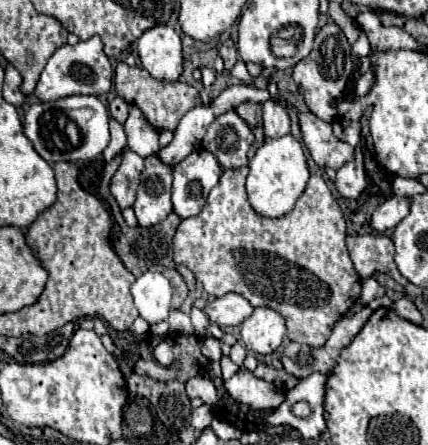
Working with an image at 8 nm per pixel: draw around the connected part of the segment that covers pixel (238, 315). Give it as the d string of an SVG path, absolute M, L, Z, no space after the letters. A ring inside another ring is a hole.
M224 294L220 298L214 298L206 306L206 314L212 322L216 322L220 328L238 326L242 324L250 314L254 312L254 306L240 294Z

